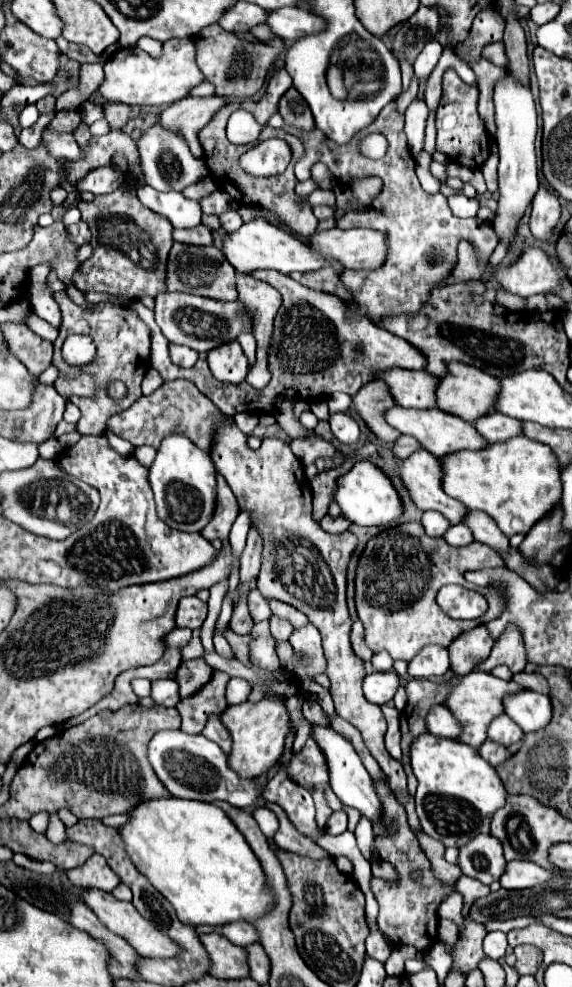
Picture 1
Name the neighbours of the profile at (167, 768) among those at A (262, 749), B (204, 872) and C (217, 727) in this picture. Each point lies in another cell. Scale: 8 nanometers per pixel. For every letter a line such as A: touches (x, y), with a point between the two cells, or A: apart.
A: touches (236, 770)
B: touches (191, 799)
C: touches (214, 742)

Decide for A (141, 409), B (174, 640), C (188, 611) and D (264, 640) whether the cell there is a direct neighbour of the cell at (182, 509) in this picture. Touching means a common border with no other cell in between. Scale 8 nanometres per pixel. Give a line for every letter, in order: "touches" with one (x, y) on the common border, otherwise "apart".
A: touches (188, 438)
B: apart
C: apart
D: apart

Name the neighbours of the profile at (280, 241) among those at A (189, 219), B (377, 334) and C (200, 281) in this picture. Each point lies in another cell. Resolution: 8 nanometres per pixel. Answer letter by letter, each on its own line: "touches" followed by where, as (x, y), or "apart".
A: apart
B: touches (269, 269)
C: touches (228, 262)

